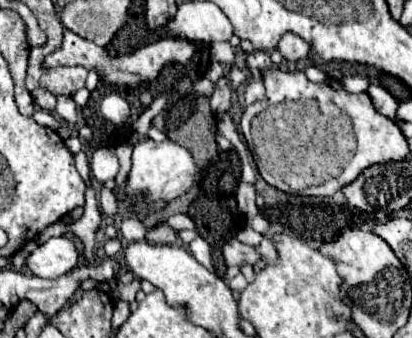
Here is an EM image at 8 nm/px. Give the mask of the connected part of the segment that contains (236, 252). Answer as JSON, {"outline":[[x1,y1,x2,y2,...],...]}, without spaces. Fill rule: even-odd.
{"outline":[[237,238,229,240,223,246,223,256,225,256,225,264,227,266,241,266,243,262,247,264,257,264,261,260,261,254,253,248,253,246,245,246,241,244]]}

